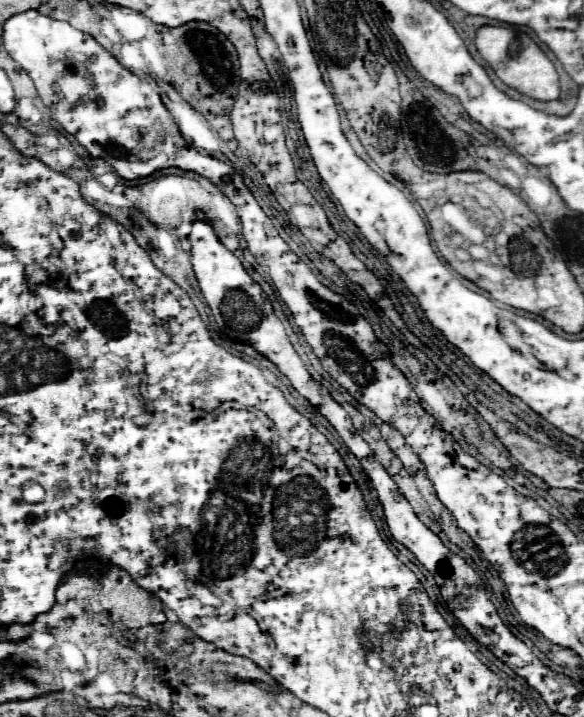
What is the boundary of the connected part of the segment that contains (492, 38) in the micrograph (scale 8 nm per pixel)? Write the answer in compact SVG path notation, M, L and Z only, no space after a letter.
M484 25L476 33L476 49L482 59L494 69L498 79L518 93L536 99L536 101L554 101L560 95L558 73L554 63L544 55L544 51L524 33L518 33L508 27L492 27Z

